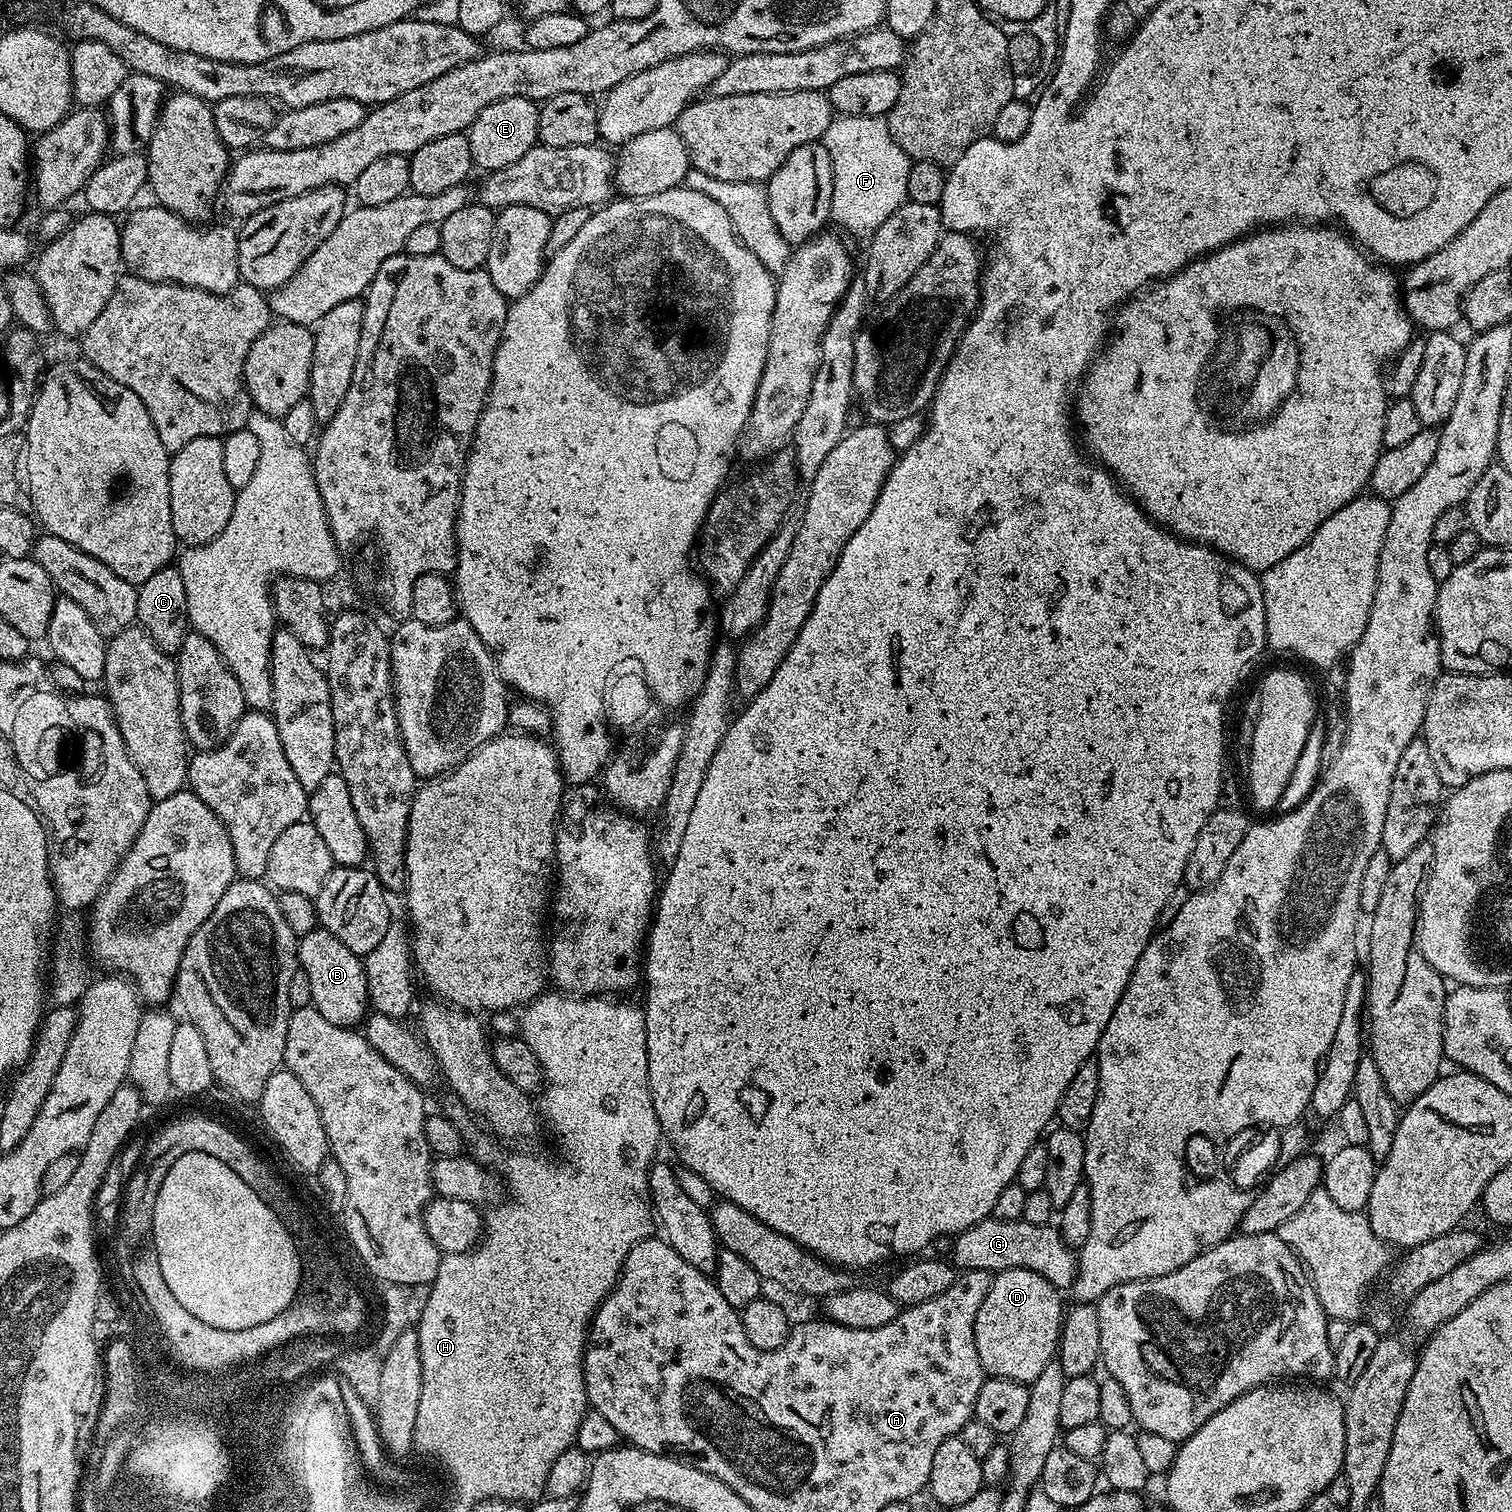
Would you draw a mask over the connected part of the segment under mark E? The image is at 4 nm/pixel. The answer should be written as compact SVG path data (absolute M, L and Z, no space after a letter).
M521 96L502 98L486 106L486 110L482 110L482 114L478 114L478 118L474 118L474 122L466 130L473 165L477 169L497 172L499 168L510 166L510 162L518 162L518 158L526 154L526 150L536 147L538 143L539 117L537 101Z

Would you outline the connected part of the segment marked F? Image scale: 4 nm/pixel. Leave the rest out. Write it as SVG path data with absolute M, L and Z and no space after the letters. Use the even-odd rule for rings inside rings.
M833 115L822 143L830 154L834 174L831 223L845 228L854 239L867 242L876 228L908 200L906 178L913 161L894 142L888 121L882 116Z

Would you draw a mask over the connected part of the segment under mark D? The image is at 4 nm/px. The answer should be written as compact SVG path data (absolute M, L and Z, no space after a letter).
M1015 1268L1014 1270L1006 1270L1005 1272L997 1272L993 1275L992 1285L986 1294L986 1298L982 1302L982 1306L976 1315L974 1322L974 1342L978 1346L978 1358L982 1362L985 1373L988 1376L1001 1376L1002 1378L1010 1378L1014 1382L1022 1382L1023 1384L1032 1384L1034 1378L1038 1378L1038 1374L1042 1374L1042 1370L1046 1370L1046 1366L1053 1363L1054 1357L1058 1352L1058 1345L1060 1342L1060 1326L1066 1311L1066 1304L1060 1301L1062 1296L1061 1289L1056 1288L1050 1282L1046 1282L1046 1278L1042 1278L1042 1274L1034 1274L1034 1270L1022 1270Z

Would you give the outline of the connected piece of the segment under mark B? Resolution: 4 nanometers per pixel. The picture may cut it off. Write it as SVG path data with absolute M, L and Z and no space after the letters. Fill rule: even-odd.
M317 926L301 935L298 940L298 964L310 978L311 1007L315 1008L318 1014L322 1014L326 1022L334 1022L334 1026L352 1028L365 1019L370 1005L363 959L346 950L346 946L342 946L342 942L334 938L334 934Z

